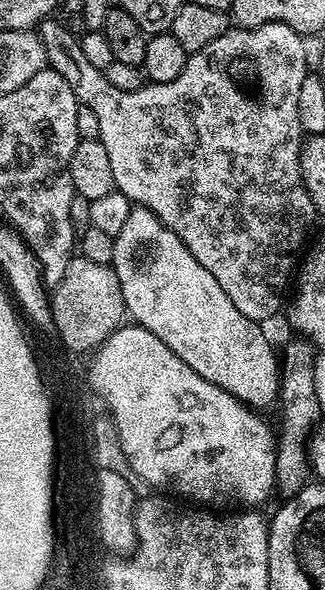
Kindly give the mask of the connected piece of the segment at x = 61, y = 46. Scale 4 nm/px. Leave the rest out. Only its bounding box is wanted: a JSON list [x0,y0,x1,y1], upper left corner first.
[39,16,309,322]

